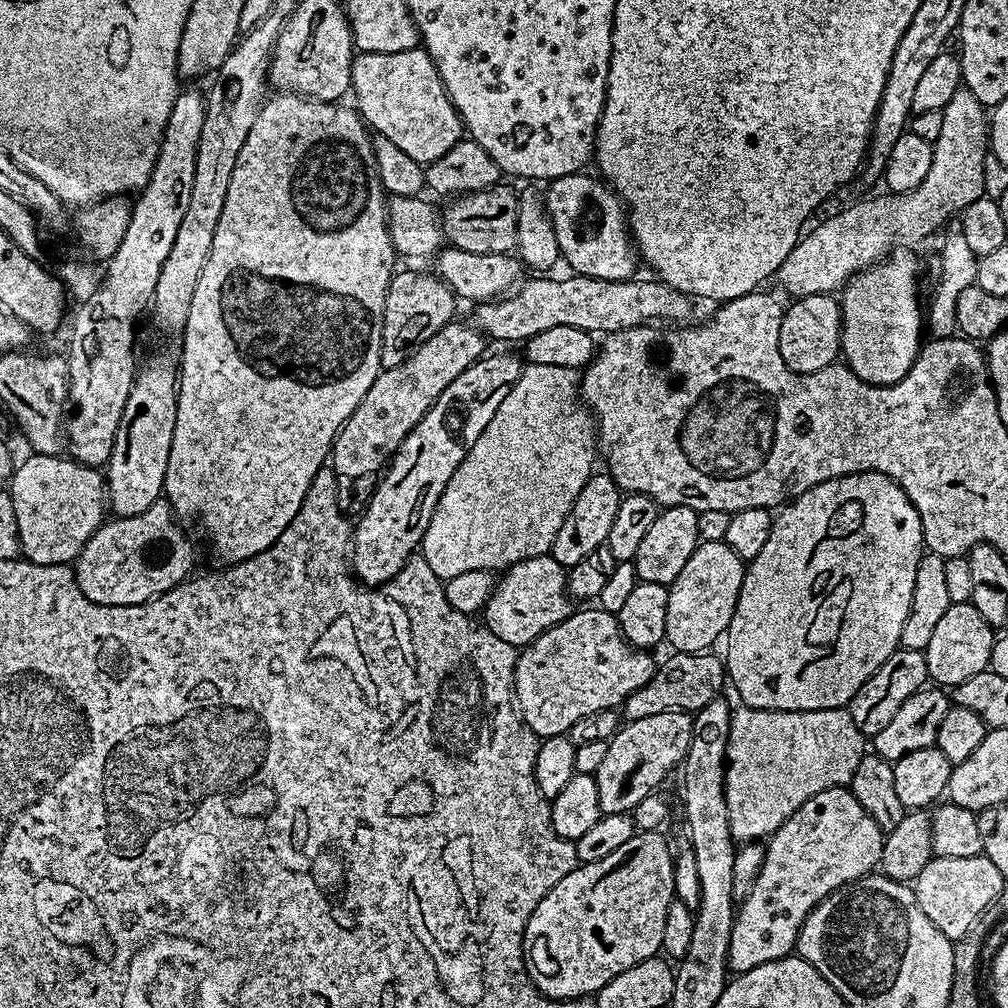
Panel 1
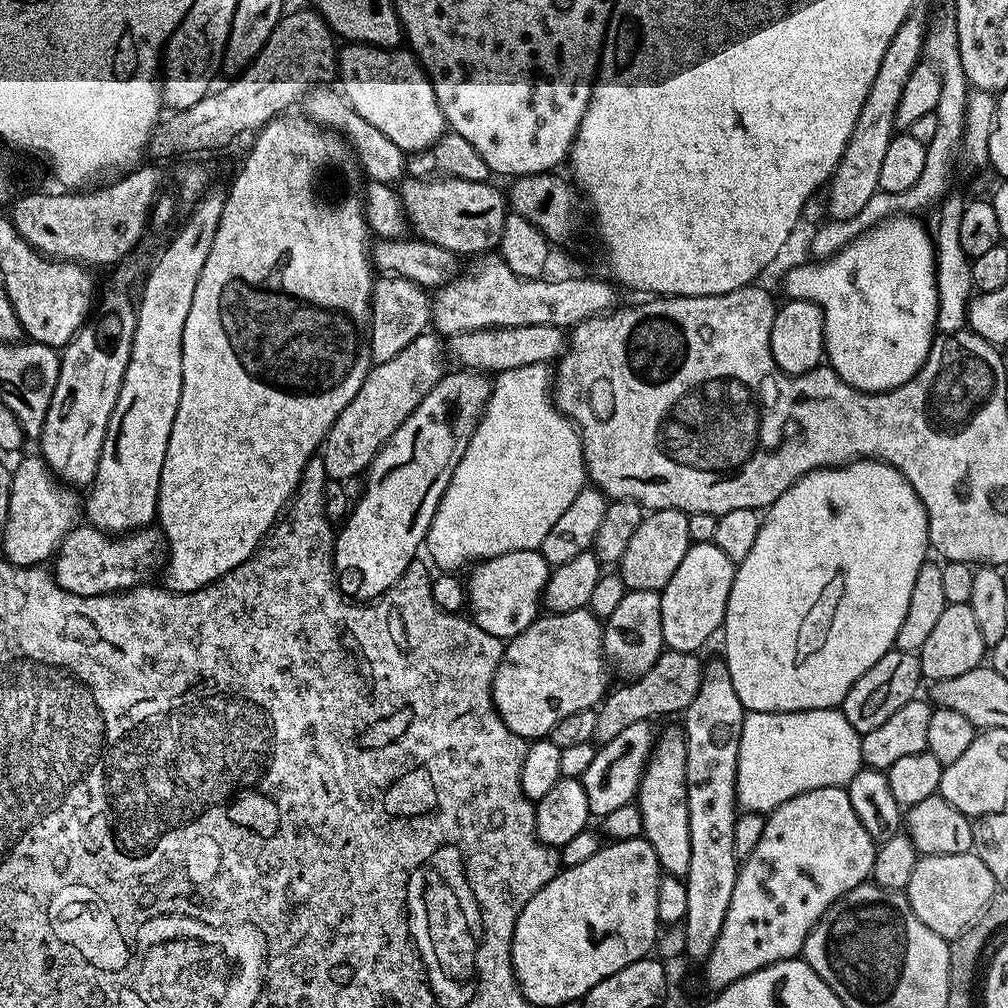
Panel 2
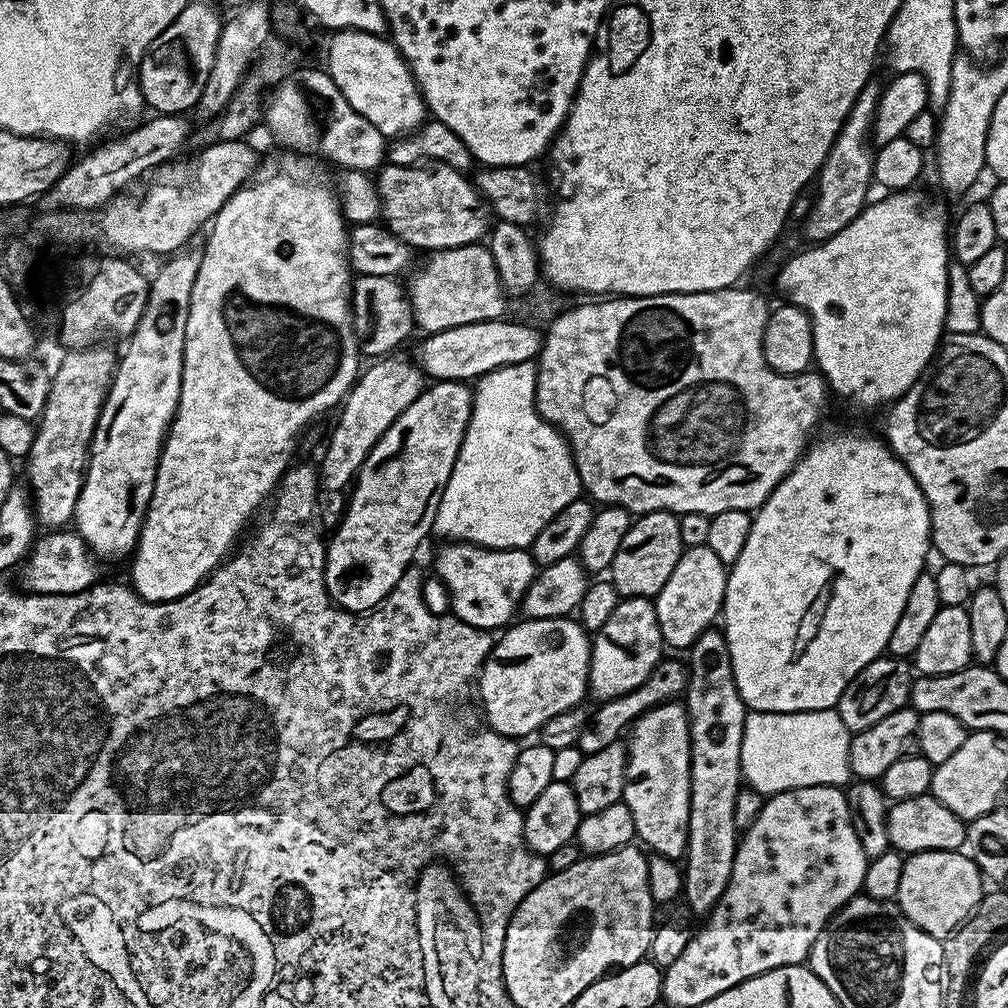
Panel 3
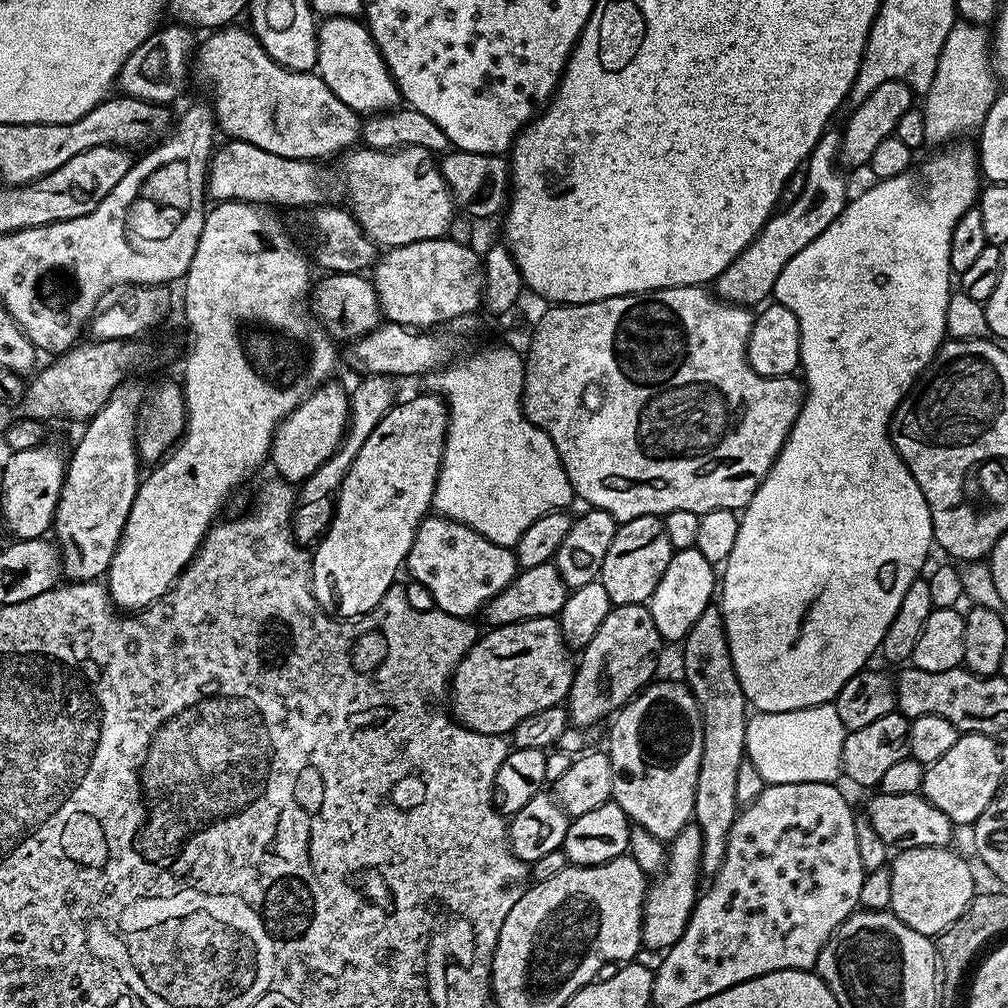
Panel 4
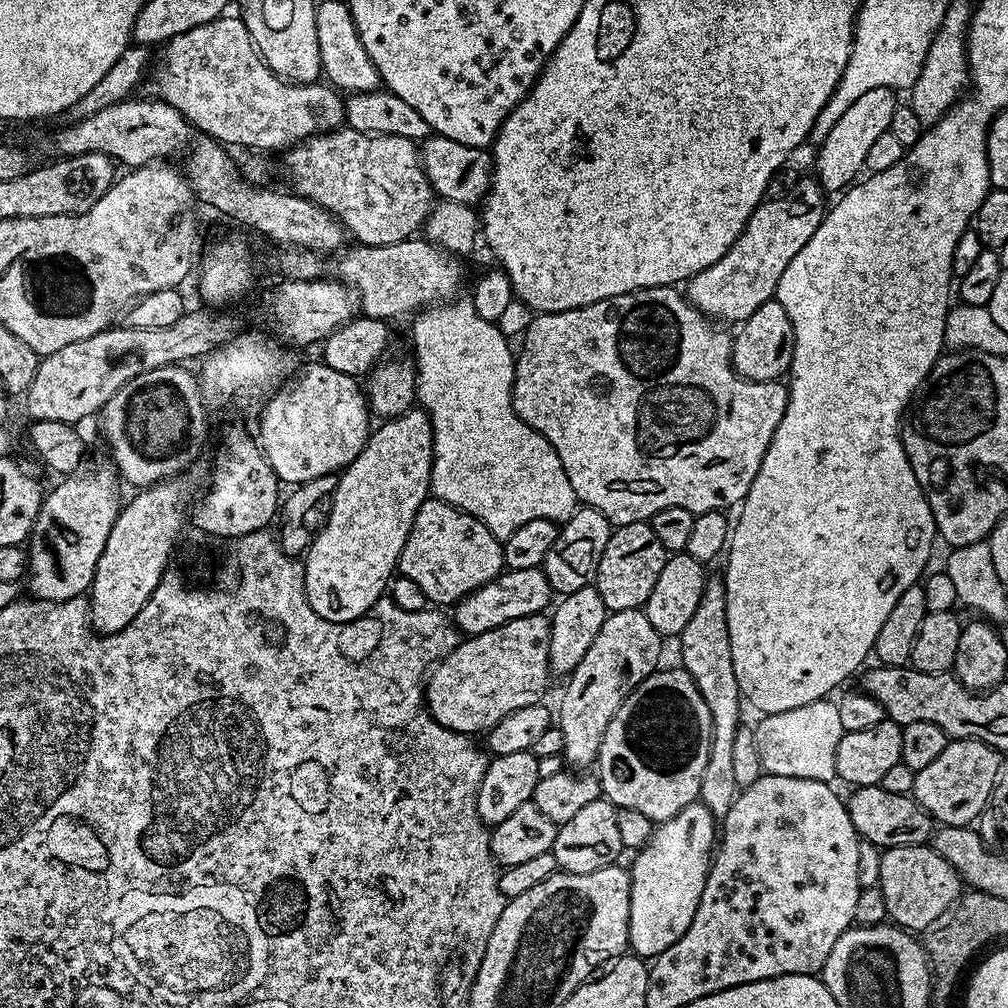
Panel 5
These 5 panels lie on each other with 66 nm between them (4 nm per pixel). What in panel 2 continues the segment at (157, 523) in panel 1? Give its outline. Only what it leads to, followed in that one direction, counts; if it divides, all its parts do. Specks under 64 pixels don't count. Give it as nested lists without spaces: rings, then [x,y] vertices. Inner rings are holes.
[[[77,526],[65,537],[54,556],[53,579],[70,594],[79,596],[110,596],[118,592],[127,592],[129,588],[147,585],[151,581],[148,579],[163,569],[167,550],[168,544],[164,540],[164,534],[156,526],[138,528],[134,532],[123,534],[109,534],[91,526]]]

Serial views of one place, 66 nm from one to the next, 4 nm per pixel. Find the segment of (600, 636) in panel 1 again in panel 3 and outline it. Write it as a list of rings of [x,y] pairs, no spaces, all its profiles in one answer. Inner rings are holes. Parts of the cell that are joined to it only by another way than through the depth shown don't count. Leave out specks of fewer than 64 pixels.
[[[551,616],[550,618],[542,618],[541,620],[524,618],[521,619],[521,621],[521,624],[516,622],[503,629],[502,635],[504,635],[504,637],[502,637],[501,640],[497,639],[495,643],[493,643],[492,651],[489,652],[487,660],[485,660],[478,669],[478,704],[482,709],[482,715],[487,727],[509,738],[521,738],[520,736],[528,736],[531,732],[539,733],[541,729],[543,729],[544,724],[550,722],[550,718],[554,718],[554,714],[560,714],[571,708],[583,705],[585,703],[584,695],[587,697],[590,692],[588,686],[588,667],[590,666],[590,658],[592,657],[592,640],[590,636],[584,633],[583,626],[575,624],[575,619],[562,616]]]

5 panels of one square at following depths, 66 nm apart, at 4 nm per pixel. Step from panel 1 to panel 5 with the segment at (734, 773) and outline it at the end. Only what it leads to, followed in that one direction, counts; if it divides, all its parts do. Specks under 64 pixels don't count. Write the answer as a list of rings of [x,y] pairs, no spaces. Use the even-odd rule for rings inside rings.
[[[815,700],[785,712],[771,712],[760,725],[755,725],[758,754],[763,771],[770,776],[810,778],[832,782],[837,779],[836,755],[838,742],[844,736],[844,727],[838,719],[836,700]]]

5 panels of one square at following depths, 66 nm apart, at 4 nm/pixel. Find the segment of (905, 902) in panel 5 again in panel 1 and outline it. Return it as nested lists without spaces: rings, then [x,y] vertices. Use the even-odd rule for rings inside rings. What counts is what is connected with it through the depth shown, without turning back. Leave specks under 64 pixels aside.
[[[983,854],[974,858],[946,858],[945,856],[933,855],[930,862],[926,862],[922,874],[914,882],[918,906],[922,906],[922,914],[946,934],[950,941],[958,941],[970,926],[1005,891],[1006,881],[1002,874],[998,874],[998,866],[990,862],[990,858]]]

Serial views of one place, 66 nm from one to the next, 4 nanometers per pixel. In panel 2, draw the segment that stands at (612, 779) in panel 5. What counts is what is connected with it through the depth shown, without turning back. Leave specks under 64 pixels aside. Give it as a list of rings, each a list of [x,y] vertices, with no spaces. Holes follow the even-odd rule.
[[[683,727],[668,728],[665,732],[659,733],[656,746],[652,750],[652,757],[648,760],[648,765],[644,768],[644,777],[640,783],[638,793],[638,807],[642,814],[644,830],[643,839],[654,846],[654,854],[658,854],[658,862],[661,869],[667,875],[687,876],[690,870],[690,814],[686,806],[686,750],[688,749],[688,739],[684,737]]]

